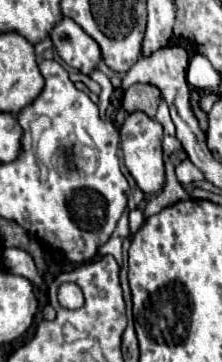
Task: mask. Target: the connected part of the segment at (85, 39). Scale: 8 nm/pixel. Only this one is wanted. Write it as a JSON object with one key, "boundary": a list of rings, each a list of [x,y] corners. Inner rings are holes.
{"boundary":[[[72,18],[56,22],[50,30],[50,40],[58,56],[82,74],[94,72],[96,64],[102,60],[100,46]]]}

